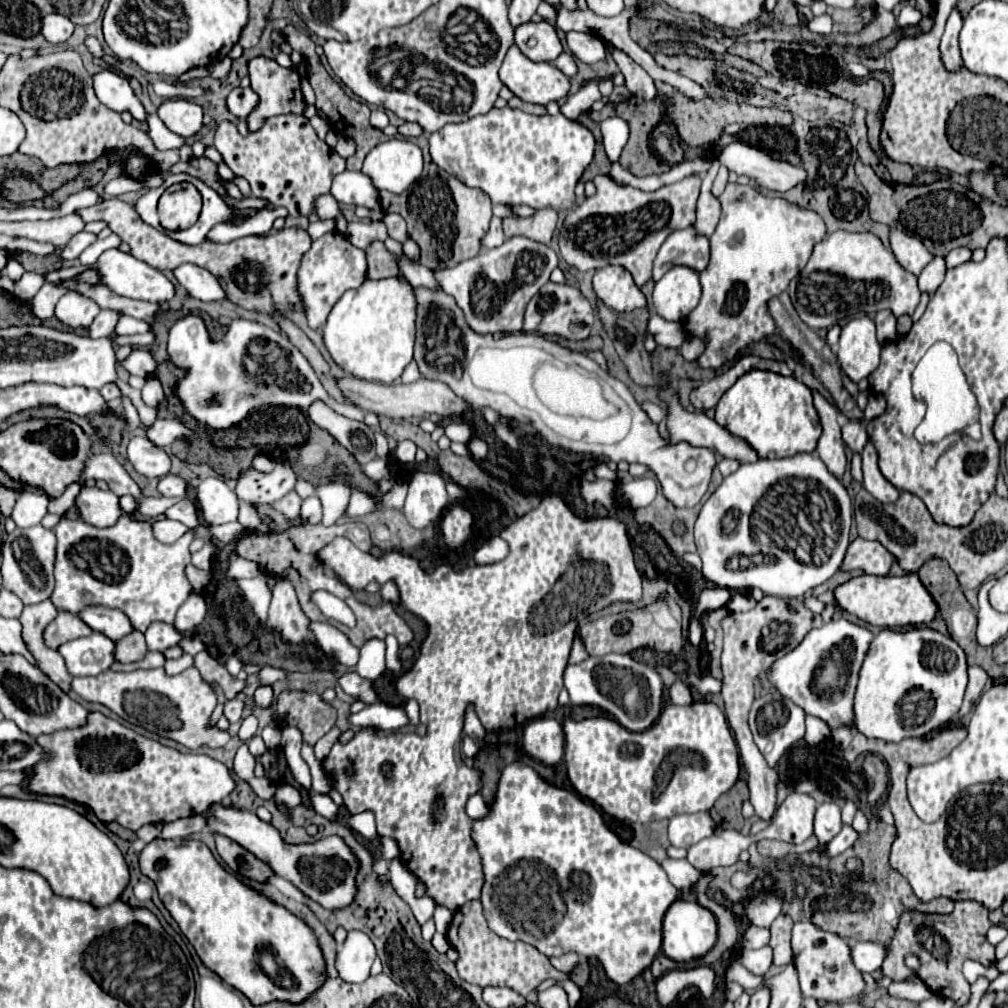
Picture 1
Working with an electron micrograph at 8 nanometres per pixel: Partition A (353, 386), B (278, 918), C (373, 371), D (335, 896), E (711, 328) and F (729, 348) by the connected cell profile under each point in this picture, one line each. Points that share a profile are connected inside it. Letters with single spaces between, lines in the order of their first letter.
A
B
C
D
E F

